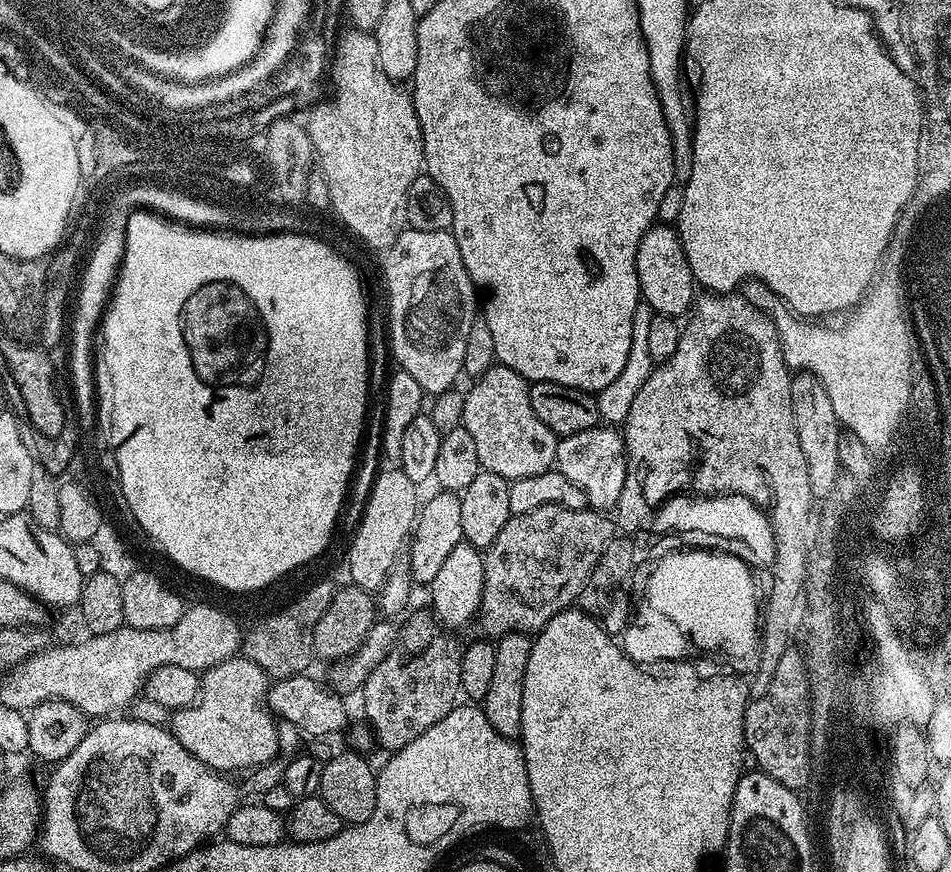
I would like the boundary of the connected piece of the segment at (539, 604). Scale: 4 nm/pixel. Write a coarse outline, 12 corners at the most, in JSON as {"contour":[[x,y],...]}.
{"contour":[[591,507],[509,518],[483,553],[478,625],[535,634],[617,532]]}

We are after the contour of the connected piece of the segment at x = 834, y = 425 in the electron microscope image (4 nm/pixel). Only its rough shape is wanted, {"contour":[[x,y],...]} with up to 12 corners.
{"contour":[[811,372],[792,376],[796,433],[813,491],[835,491],[842,429]]}

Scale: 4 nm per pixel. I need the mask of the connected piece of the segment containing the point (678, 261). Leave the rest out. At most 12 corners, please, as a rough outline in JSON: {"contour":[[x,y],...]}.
{"contour":[[653,226],[638,246],[643,303],[680,318],[694,281],[679,231]]}

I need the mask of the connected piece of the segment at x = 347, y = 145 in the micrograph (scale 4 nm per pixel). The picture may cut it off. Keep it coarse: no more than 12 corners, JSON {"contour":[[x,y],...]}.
{"contour":[[373,33],[334,47],[312,116],[331,211],[387,250],[424,168]]}

